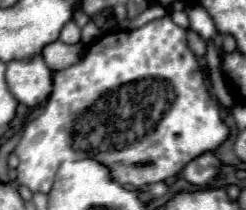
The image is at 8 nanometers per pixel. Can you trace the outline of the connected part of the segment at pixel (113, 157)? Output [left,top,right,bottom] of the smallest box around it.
[16,16,230,194]

